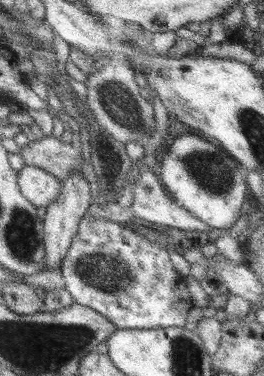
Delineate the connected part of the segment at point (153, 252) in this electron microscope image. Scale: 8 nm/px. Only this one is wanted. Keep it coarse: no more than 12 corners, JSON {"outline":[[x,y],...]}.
{"outline":[[86,217],[61,269],[119,329],[184,328],[168,250]]}

